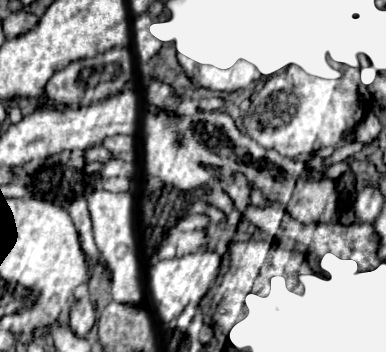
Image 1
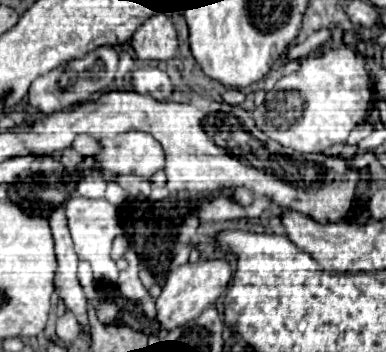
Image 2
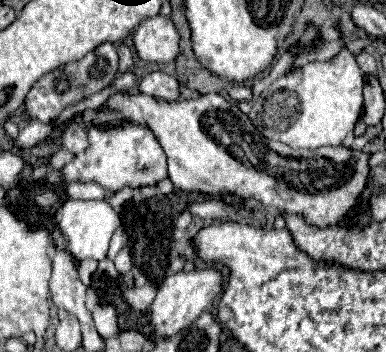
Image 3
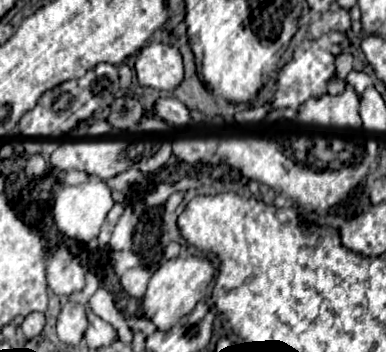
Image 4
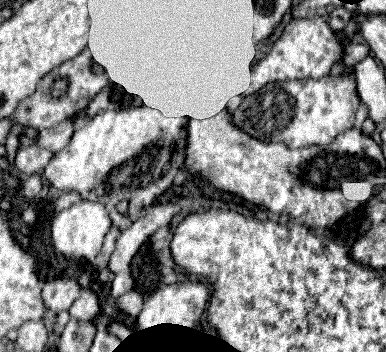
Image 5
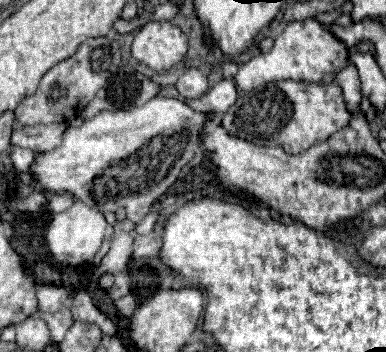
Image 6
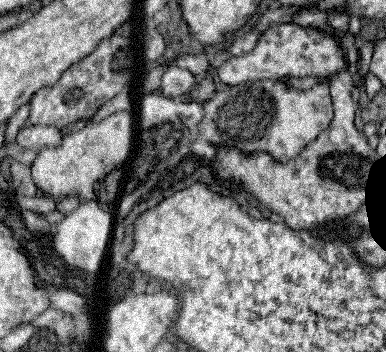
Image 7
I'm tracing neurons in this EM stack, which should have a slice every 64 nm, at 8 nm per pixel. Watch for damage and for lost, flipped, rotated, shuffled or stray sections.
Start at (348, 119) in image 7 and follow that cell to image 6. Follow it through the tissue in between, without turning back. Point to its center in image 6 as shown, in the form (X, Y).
(331, 181)

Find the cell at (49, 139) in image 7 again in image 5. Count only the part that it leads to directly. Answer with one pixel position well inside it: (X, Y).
(56, 139)

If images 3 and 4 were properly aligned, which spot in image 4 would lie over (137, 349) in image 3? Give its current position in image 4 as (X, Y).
(136, 334)

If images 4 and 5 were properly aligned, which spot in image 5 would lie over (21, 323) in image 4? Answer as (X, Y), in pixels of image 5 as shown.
(22, 337)

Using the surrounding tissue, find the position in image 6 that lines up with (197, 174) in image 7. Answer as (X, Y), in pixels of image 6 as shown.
(209, 175)

